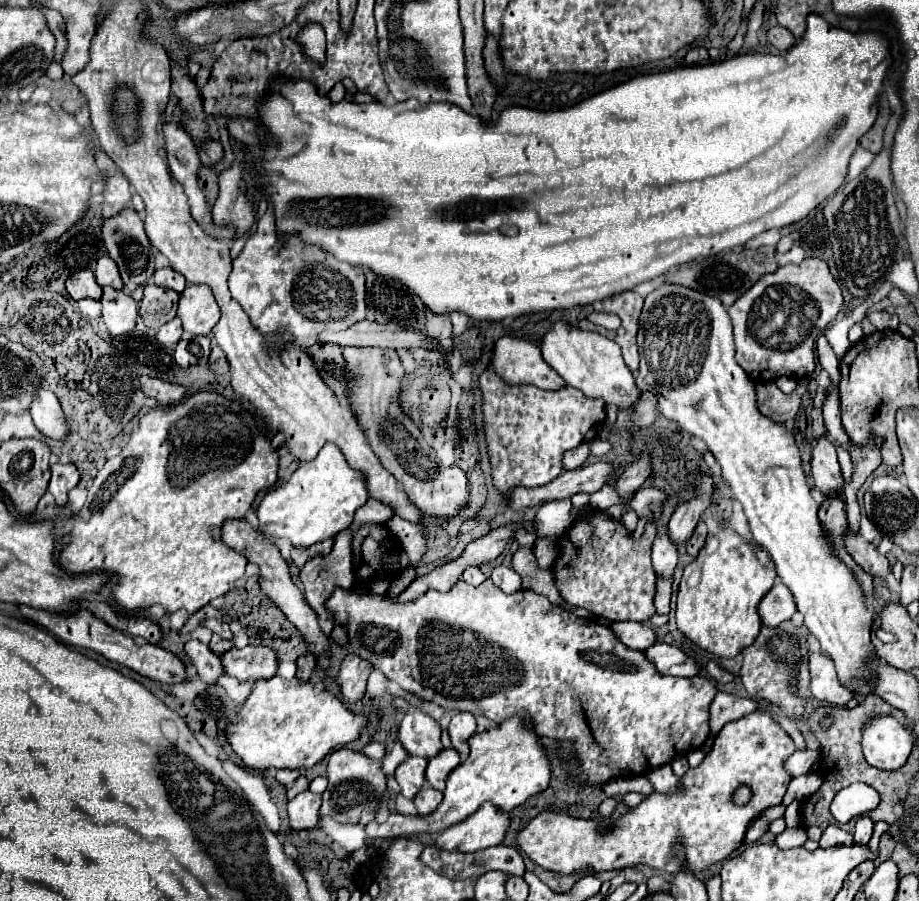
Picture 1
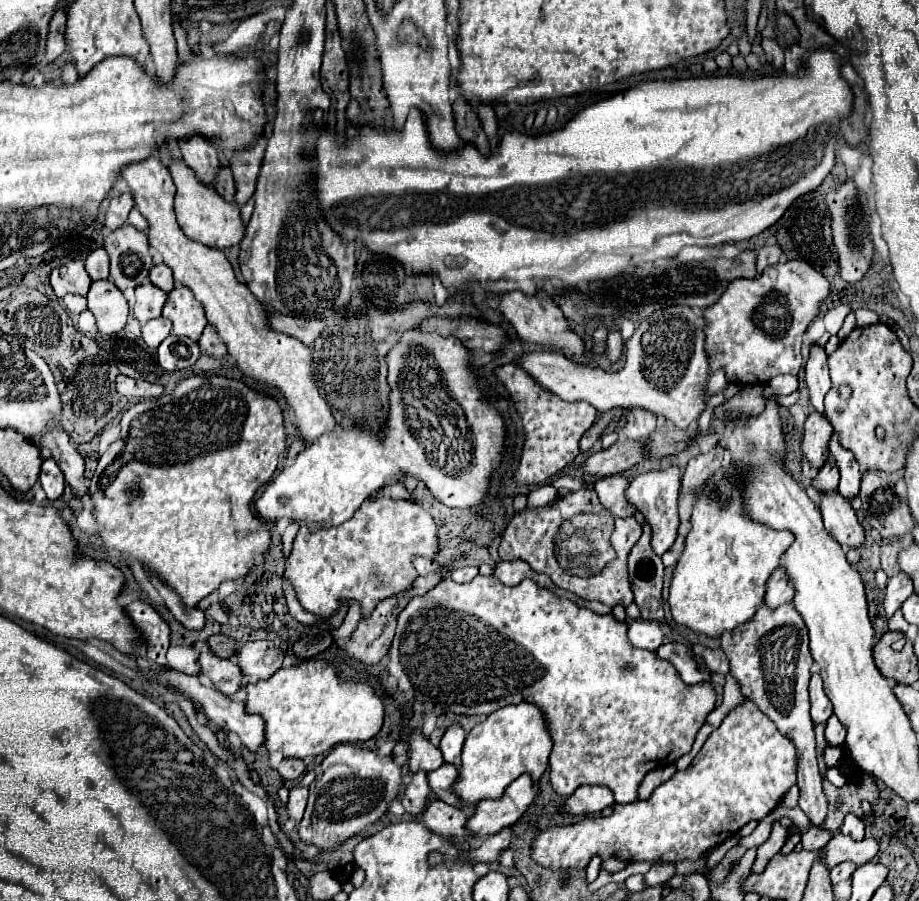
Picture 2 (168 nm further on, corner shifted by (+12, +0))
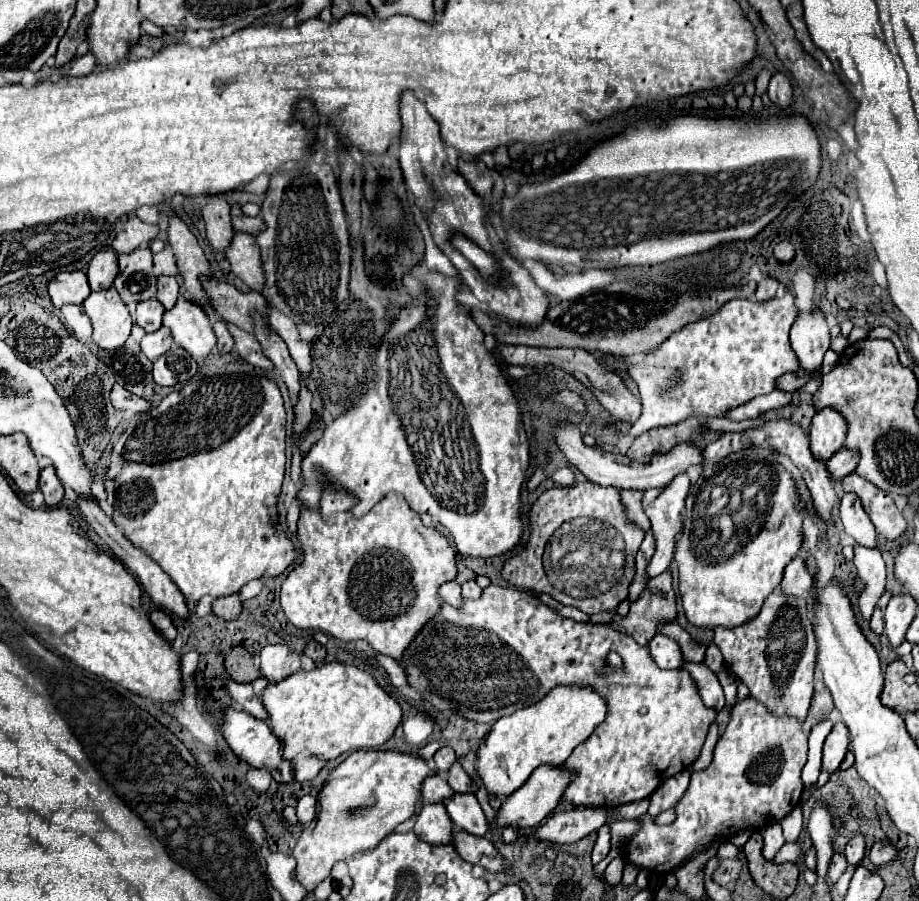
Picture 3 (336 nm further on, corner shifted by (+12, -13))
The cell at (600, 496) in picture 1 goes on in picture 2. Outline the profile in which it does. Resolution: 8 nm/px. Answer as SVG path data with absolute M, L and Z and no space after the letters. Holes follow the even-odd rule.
M676 466L662 472L646 472L630 482L624 496L630 506L634 506L640 514L644 514L646 522L652 528L652 546L658 556L662 556L676 540L678 530L678 492L680 492L680 470Z

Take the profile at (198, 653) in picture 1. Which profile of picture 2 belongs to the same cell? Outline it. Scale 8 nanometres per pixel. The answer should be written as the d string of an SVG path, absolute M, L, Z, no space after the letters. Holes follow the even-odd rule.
M194 642L194 648L200 652L198 664L200 674L208 676L216 690L222 694L234 694L240 688L242 672L238 670L238 664L234 660L222 660L214 654L210 654L206 642Z

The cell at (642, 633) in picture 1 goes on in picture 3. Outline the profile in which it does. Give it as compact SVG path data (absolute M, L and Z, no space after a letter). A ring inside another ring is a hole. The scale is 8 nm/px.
M656 635L650 641L648 649L660 669L680 669L684 665L680 645L666 635Z

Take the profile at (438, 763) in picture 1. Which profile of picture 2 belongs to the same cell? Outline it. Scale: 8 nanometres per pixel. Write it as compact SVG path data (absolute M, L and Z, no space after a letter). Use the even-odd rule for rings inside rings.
M444 762L438 770L428 772L428 786L430 786L432 794L434 794L438 800L442 800L442 802L446 802L446 804L454 804L454 806L460 808L460 806L462 806L460 800L458 800L458 798L452 794L452 790L450 790L450 786L454 784L456 774L458 774L456 766Z

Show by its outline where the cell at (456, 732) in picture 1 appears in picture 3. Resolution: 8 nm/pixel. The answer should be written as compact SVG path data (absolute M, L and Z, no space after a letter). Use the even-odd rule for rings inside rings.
M454 763L454 765L452 765L448 783L450 783L450 787L452 787L456 793L476 793L476 791L478 791L478 785L474 783L472 777L466 775L466 771L462 769L460 763Z

